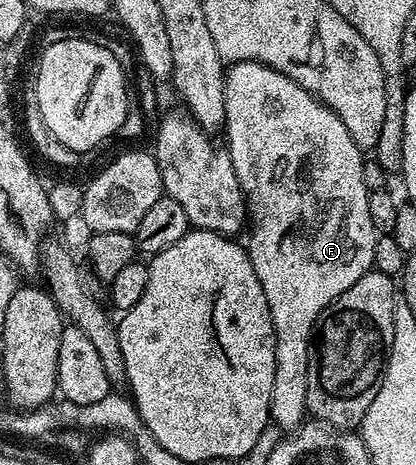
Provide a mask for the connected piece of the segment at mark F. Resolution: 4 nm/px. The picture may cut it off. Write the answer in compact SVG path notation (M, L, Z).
M234 62L227 67L224 75L224 103L226 104L226 116L222 134L228 137L226 149L230 160L234 164L234 172L238 176L238 184L244 193L246 203L246 218L250 223L250 229L247 231L248 242L246 249L250 256L250 264L254 264L254 272L258 276L258 286L266 296L266 304L270 308L272 317L272 327L276 343L274 344L274 389L270 392L270 418L281 428L296 428L305 421L308 414L308 405L306 404L306 392L308 391L308 373L310 372L310 348L312 347L312 332L316 328L316 323L323 312L332 302L338 300L340 296L359 277L373 269L374 248L378 237L374 224L370 224L370 204L368 196L370 191L362 180L362 168L366 161L365 155L354 144L350 132L346 132L346 124L328 106L321 104L320 99L316 98L306 88L294 84L290 76L278 72L261 62Z

